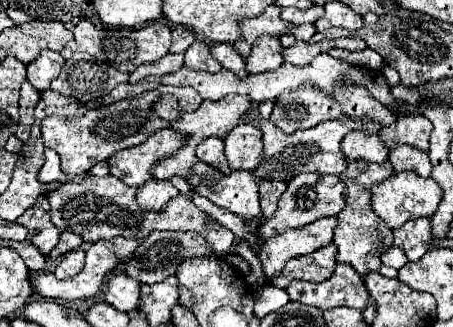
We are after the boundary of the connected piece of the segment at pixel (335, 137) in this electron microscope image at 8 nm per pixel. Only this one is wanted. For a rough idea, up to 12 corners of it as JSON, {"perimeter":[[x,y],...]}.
{"perimeter":[[263,119],[257,179],[341,175],[341,139],[381,125],[353,119],[285,135]]}

